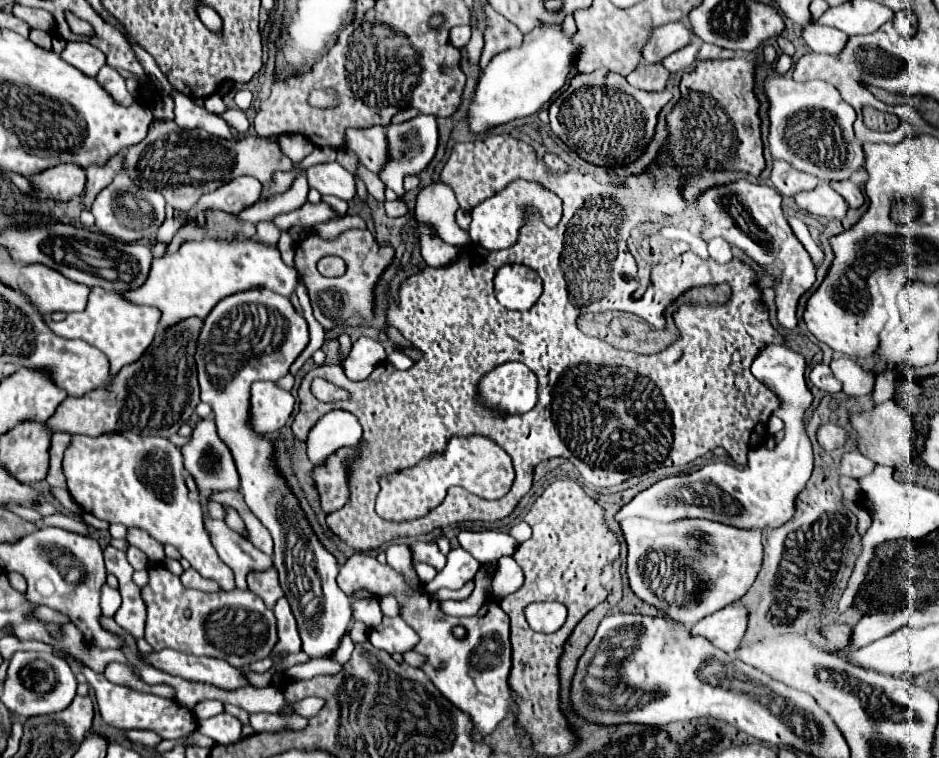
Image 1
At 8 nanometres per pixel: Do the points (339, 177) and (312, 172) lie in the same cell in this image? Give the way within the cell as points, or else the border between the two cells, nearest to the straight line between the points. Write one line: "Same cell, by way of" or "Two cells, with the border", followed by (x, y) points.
Same cell, by way of (326, 170)

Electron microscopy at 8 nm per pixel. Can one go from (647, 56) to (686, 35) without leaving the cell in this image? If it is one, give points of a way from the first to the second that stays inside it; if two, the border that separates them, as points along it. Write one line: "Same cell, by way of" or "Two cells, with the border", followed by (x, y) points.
Same cell, by way of (666, 45)

